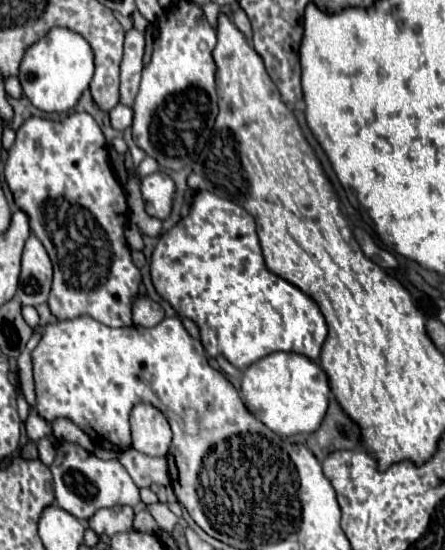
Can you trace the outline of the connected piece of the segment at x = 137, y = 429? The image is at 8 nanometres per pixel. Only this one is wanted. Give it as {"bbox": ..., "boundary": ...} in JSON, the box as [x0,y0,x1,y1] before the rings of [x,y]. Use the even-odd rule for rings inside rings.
{"bbox":[130,403,172,457],"boundary":[[[140,403],[130,413],[130,427],[132,447],[136,451],[152,457],[164,457],[168,453],[172,431],[162,411],[148,403]]]}

